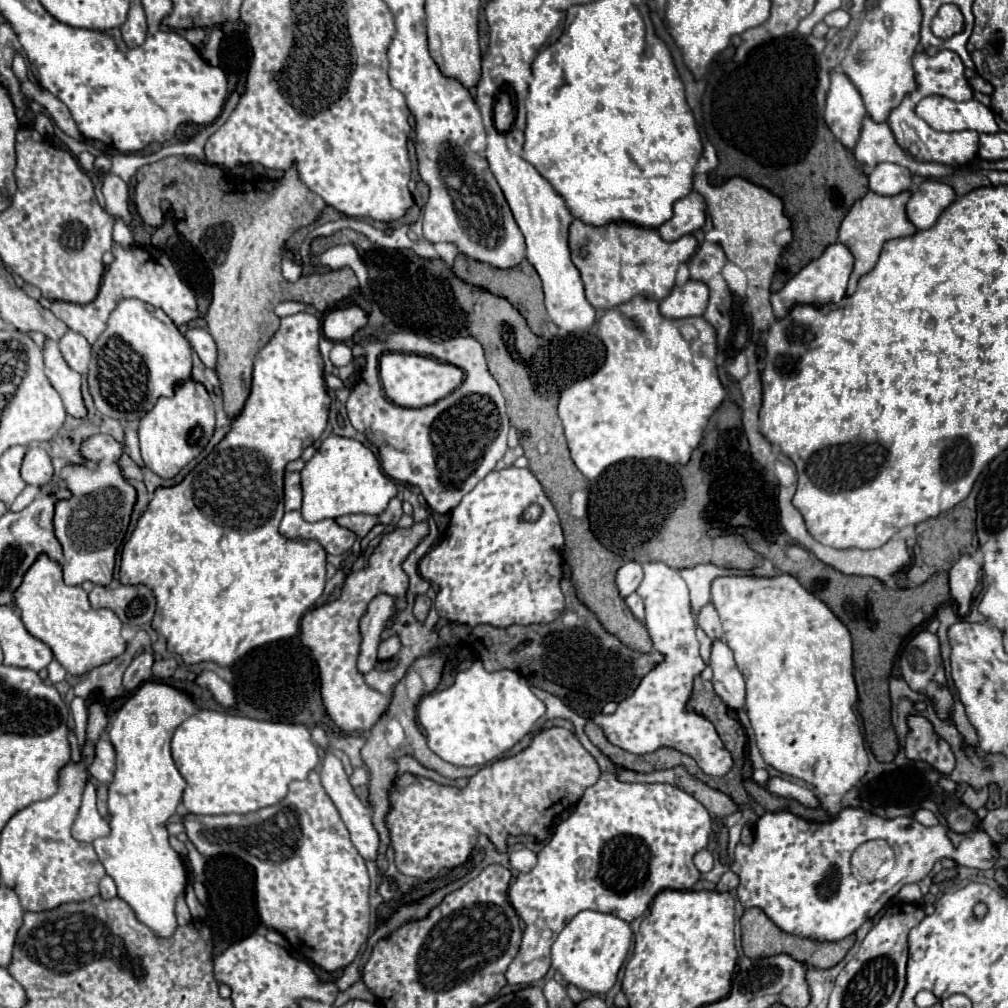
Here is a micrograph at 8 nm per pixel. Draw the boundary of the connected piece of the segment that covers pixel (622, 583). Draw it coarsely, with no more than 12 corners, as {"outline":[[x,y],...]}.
{"outline":[[626,562],[616,574],[622,598],[636,592],[642,566]]}

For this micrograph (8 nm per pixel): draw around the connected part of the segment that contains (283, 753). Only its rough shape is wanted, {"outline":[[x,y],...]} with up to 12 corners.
{"outline":[[198,710],[172,736],[190,814],[278,804],[304,724]]}

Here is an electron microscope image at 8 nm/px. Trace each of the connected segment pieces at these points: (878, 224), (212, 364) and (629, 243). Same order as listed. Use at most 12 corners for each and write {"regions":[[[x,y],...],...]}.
{"regions":[[[868,192],[842,220],[854,256],[846,296],[874,268],[884,242],[912,236],[910,192]],[[206,330],[184,338],[208,368],[216,368],[216,344]],[[632,224],[570,226],[596,310],[664,300],[698,242]]]}

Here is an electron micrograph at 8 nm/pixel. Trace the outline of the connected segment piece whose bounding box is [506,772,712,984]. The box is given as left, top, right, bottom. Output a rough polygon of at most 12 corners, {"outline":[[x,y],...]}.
{"outline":[[604,772],[508,890],[508,984],[578,912],[630,922],[700,880],[708,810]]}

